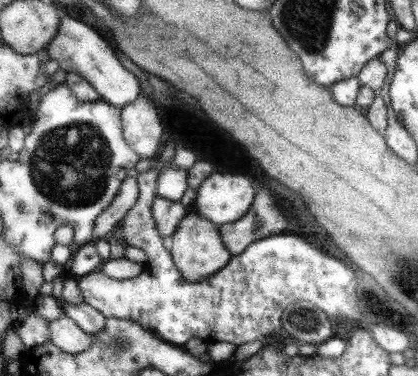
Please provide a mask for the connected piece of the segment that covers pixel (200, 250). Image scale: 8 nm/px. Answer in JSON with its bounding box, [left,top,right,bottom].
[171,213,230,282]

